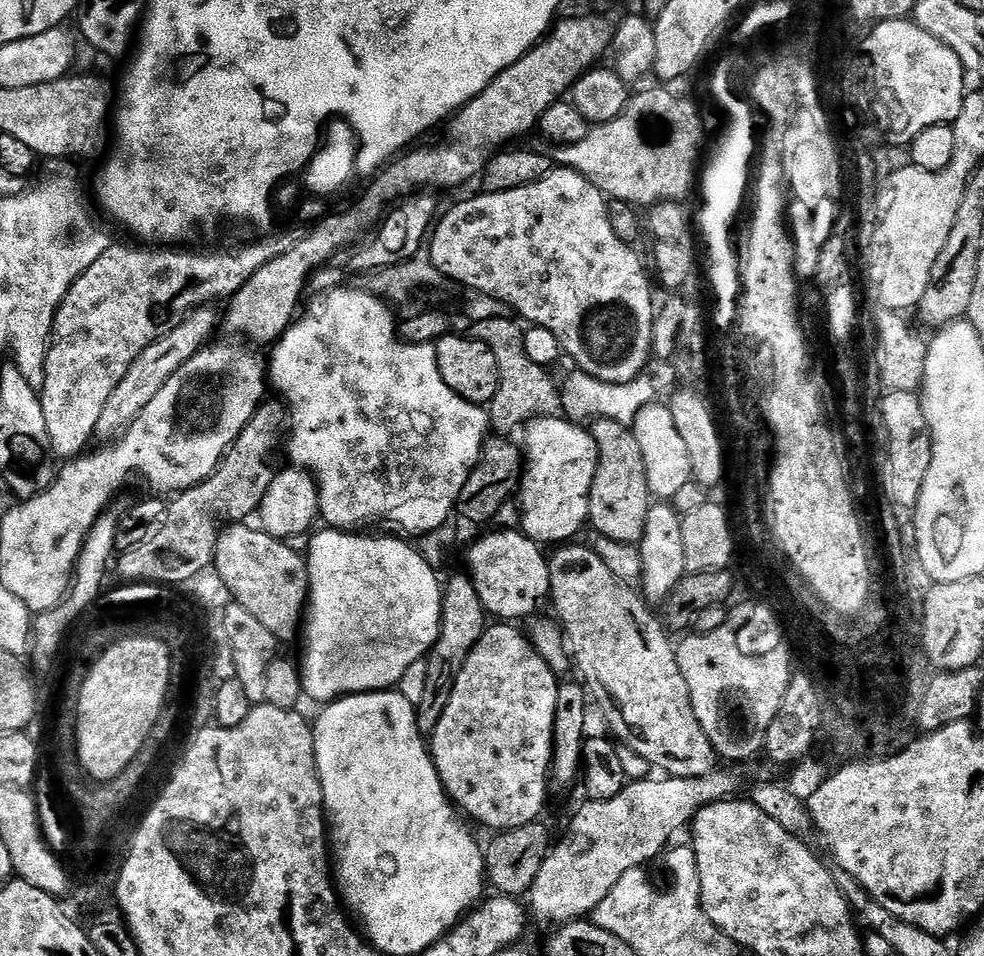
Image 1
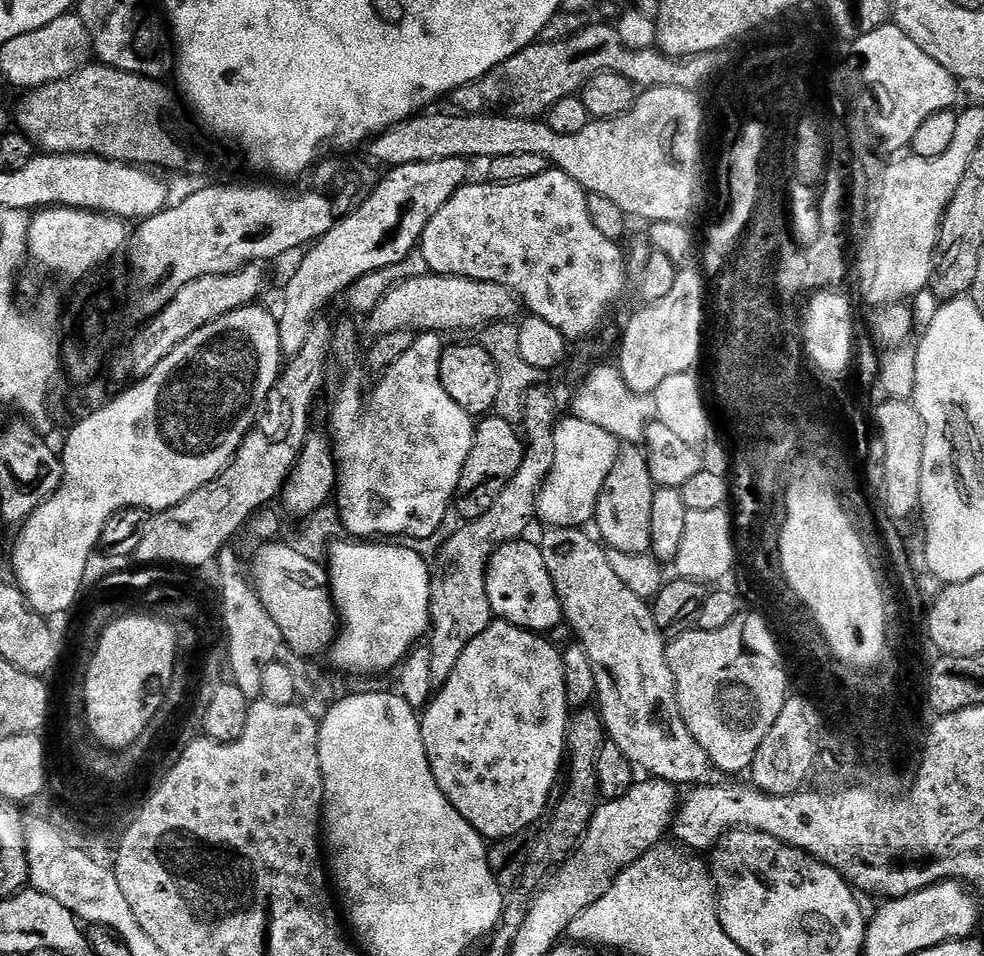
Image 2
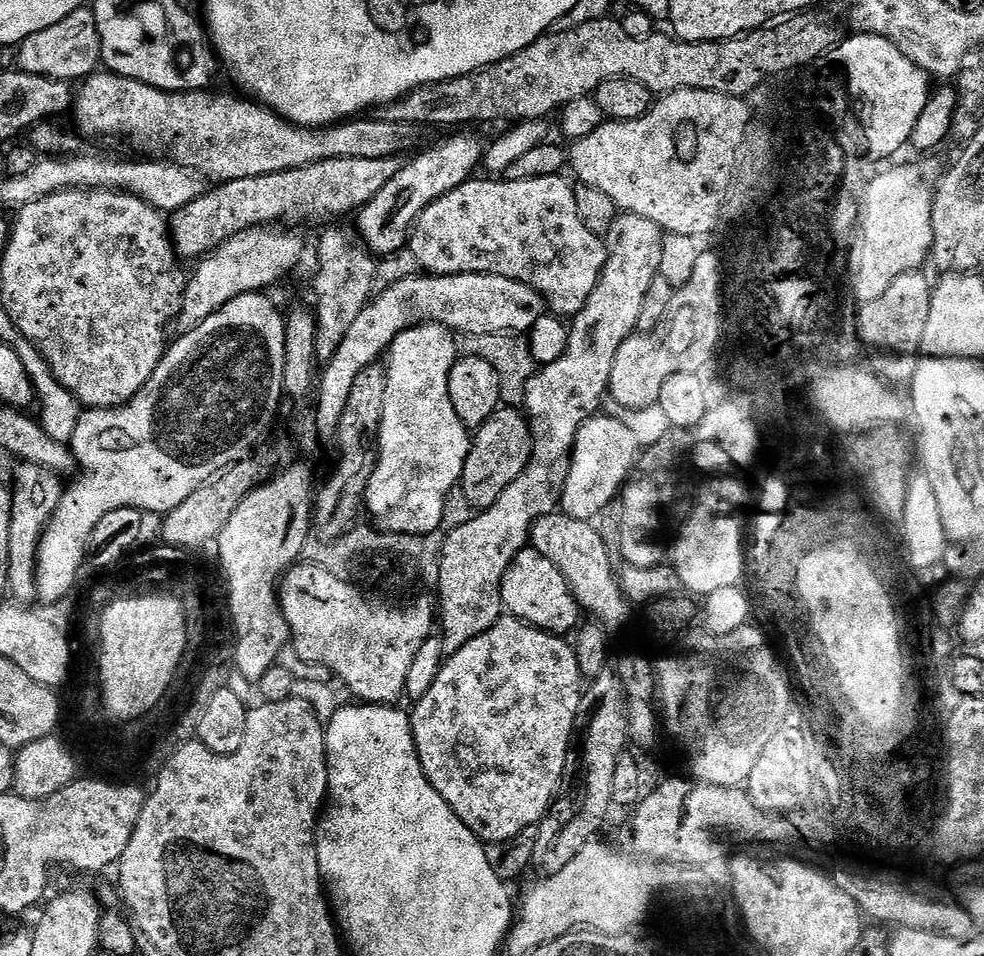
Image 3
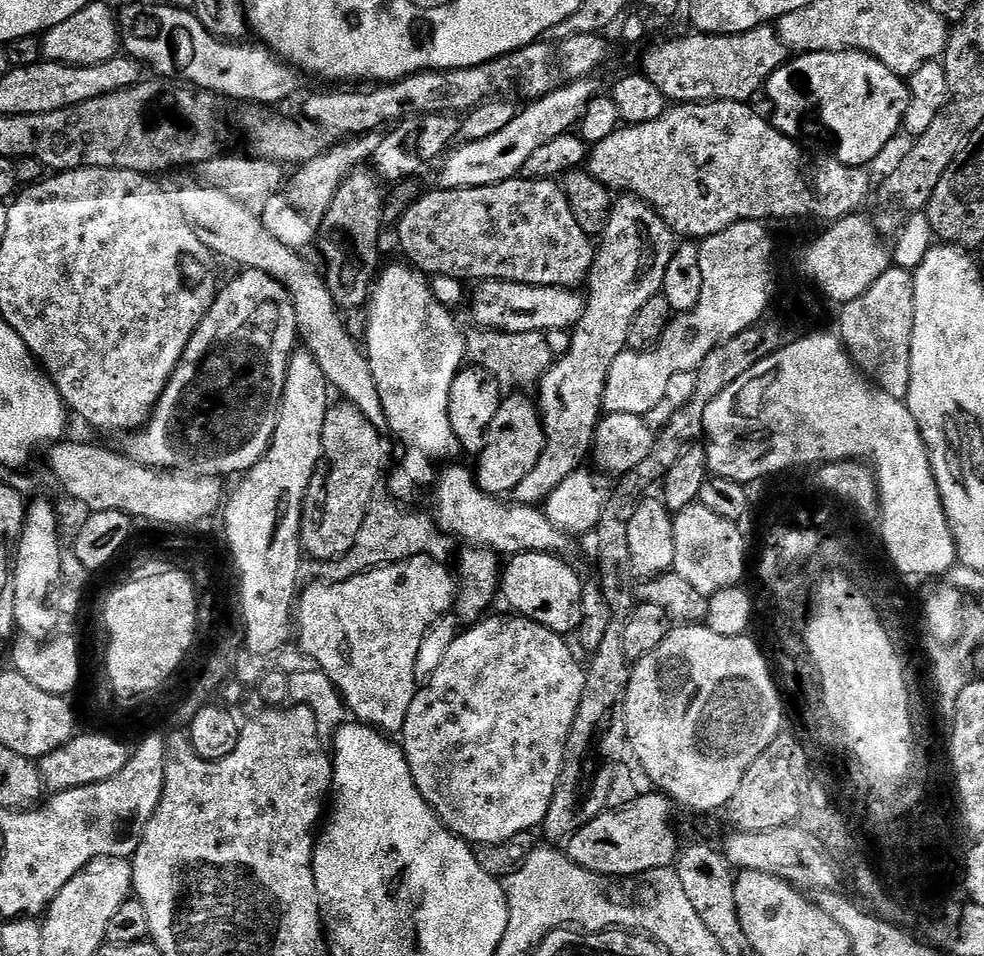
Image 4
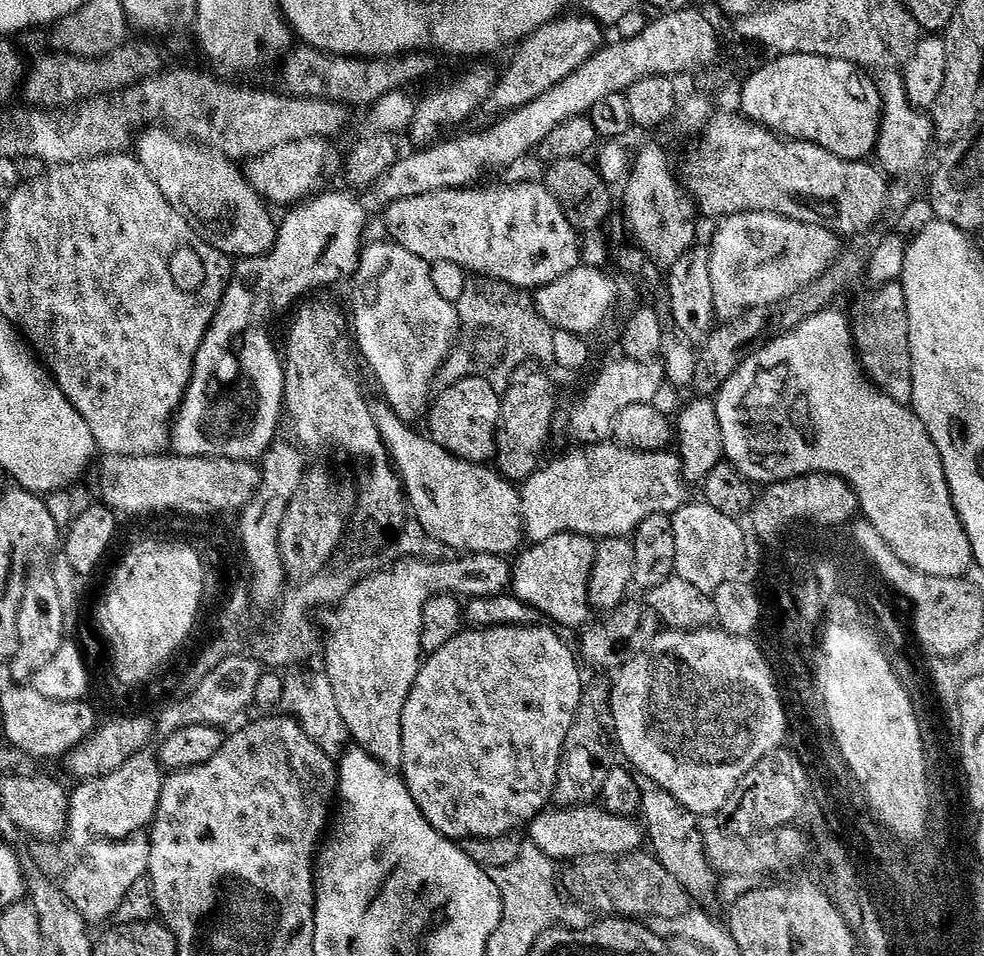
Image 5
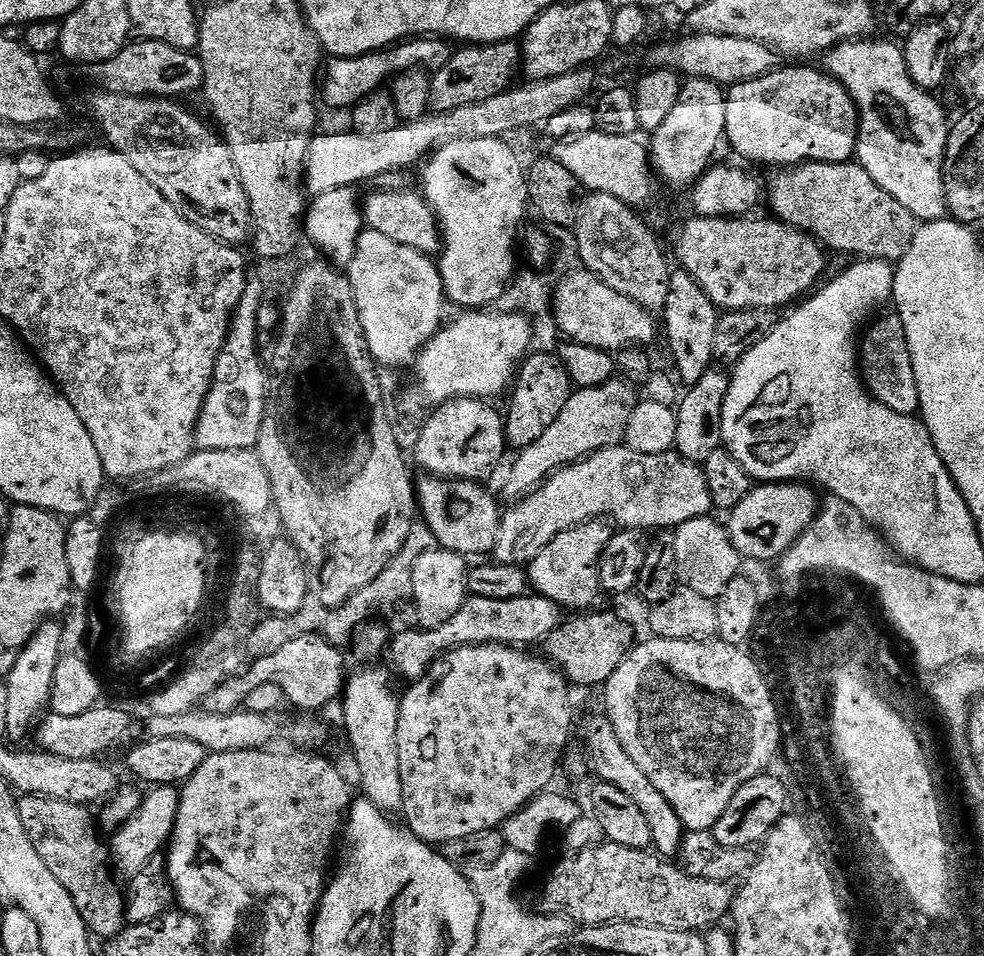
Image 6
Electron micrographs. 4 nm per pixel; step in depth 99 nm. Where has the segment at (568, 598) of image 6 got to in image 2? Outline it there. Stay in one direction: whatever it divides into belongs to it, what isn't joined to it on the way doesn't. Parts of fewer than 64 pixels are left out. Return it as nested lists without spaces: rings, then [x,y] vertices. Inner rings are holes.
[[[528,538],[511,540],[509,544],[503,544],[501,548],[494,550],[486,570],[486,598],[490,598],[492,614],[497,621],[525,628],[527,632],[548,634],[551,628],[562,624],[560,599],[556,593],[554,582],[550,578],[550,570],[546,570],[546,558],[542,558],[539,543],[532,541],[531,544]]]

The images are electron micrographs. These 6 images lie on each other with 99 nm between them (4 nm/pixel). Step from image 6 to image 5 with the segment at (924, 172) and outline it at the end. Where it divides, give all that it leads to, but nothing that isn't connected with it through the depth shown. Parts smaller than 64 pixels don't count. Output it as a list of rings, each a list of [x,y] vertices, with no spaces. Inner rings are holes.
[[[896,70],[879,73],[876,88],[880,91],[880,137],[876,139],[875,159],[889,177],[906,178],[924,164],[928,151],[934,147],[931,119],[921,109],[915,108],[906,94],[903,75]]]

